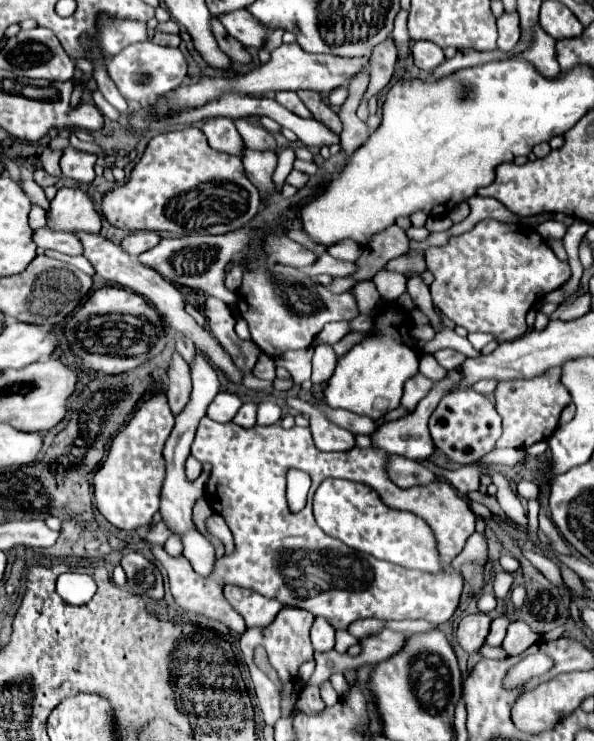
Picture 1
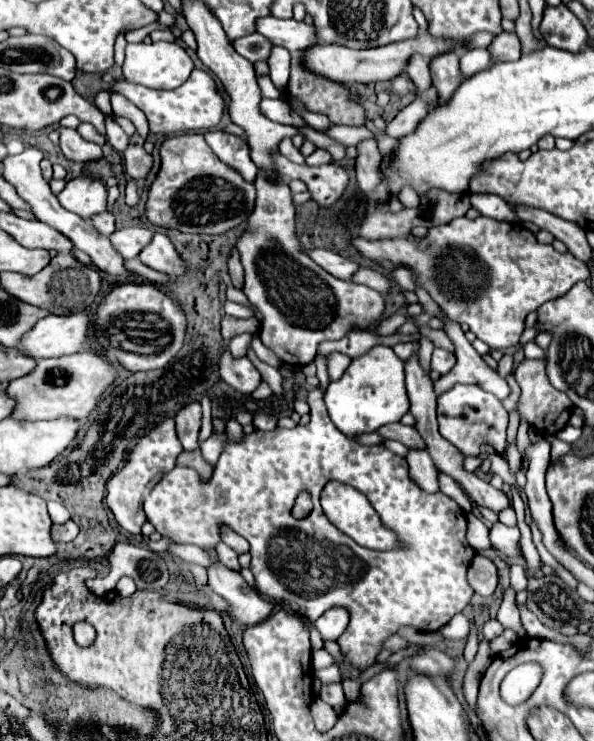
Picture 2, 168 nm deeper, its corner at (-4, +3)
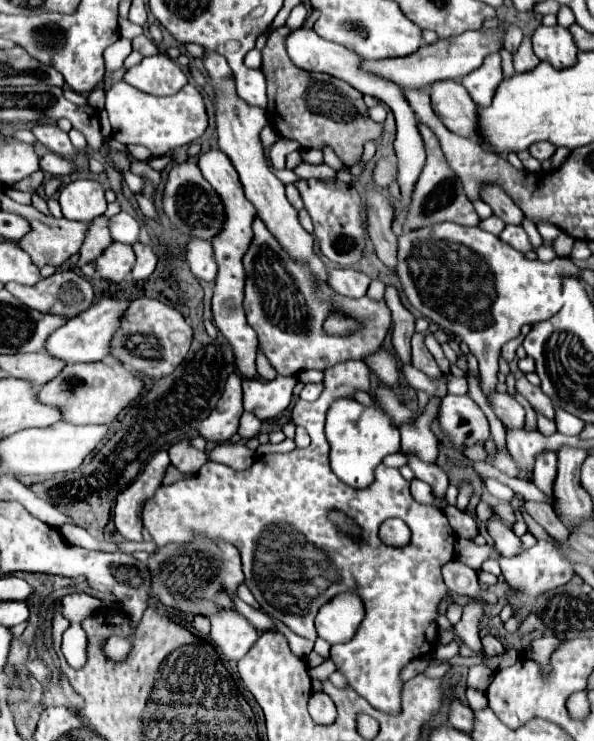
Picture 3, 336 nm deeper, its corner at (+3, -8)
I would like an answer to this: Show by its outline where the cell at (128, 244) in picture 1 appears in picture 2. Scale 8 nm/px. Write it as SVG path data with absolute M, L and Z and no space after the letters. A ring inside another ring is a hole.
M122 228L116 230L110 240L112 246L118 248L118 252L124 256L124 260L130 260L134 256L138 256L142 252L142 248L146 248L146 244L150 244L150 238L154 236L152 230L148 228Z

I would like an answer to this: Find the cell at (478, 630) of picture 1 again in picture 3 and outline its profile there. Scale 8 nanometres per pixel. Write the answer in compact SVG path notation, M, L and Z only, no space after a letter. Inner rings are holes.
M485 635L485 637L483 637L483 653L485 653L485 655L503 655L505 649L503 649L503 645L499 643L499 639L495 639L493 635Z

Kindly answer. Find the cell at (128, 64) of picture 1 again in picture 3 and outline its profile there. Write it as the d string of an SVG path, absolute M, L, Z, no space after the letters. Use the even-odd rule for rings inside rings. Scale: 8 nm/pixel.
M165 53L145 57L139 65L125 71L123 81L149 95L175 95L187 85L185 73Z

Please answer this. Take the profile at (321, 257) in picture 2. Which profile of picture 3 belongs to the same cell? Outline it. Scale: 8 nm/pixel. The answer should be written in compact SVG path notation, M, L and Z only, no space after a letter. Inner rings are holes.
M331 269L329 271L329 283L331 287L349 299L359 299L367 293L367 287L371 283L371 279L365 273L359 273L355 269Z

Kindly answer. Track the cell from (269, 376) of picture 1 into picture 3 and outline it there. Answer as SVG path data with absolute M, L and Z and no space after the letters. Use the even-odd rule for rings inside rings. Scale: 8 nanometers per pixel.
M243 413L241 425L239 425L239 435L247 441L247 439L257 437L259 433L261 433L261 421L253 413Z

